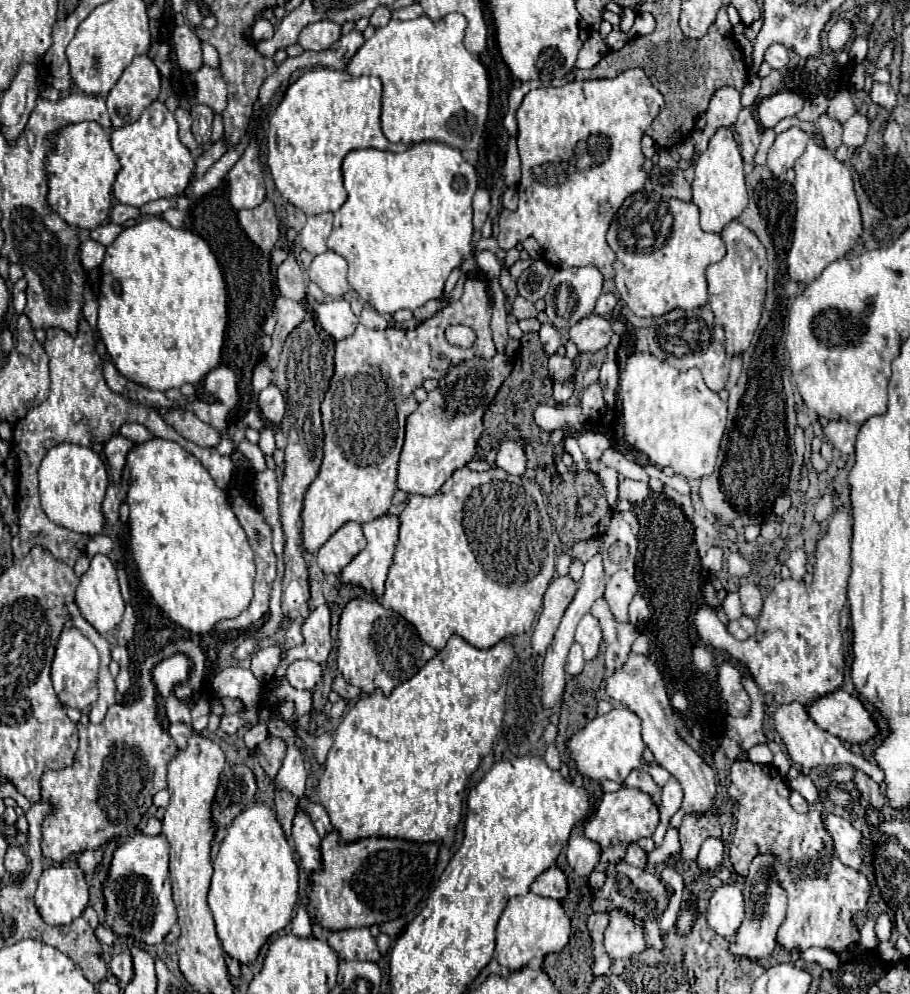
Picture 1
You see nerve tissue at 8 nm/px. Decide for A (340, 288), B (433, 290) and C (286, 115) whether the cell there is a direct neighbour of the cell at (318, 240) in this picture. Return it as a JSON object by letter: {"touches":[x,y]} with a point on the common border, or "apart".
{"A":{"touches":[320,253]},"B":{"touches":[331,231]},"C":{"touches":[320,213]}}

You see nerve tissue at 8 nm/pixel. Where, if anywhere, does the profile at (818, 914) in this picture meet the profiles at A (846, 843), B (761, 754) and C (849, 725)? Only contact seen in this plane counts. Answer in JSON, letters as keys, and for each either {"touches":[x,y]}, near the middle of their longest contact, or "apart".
{"A":{"touches":[834,847]},"B":{"touches":[759,763]},"C":"apart"}

